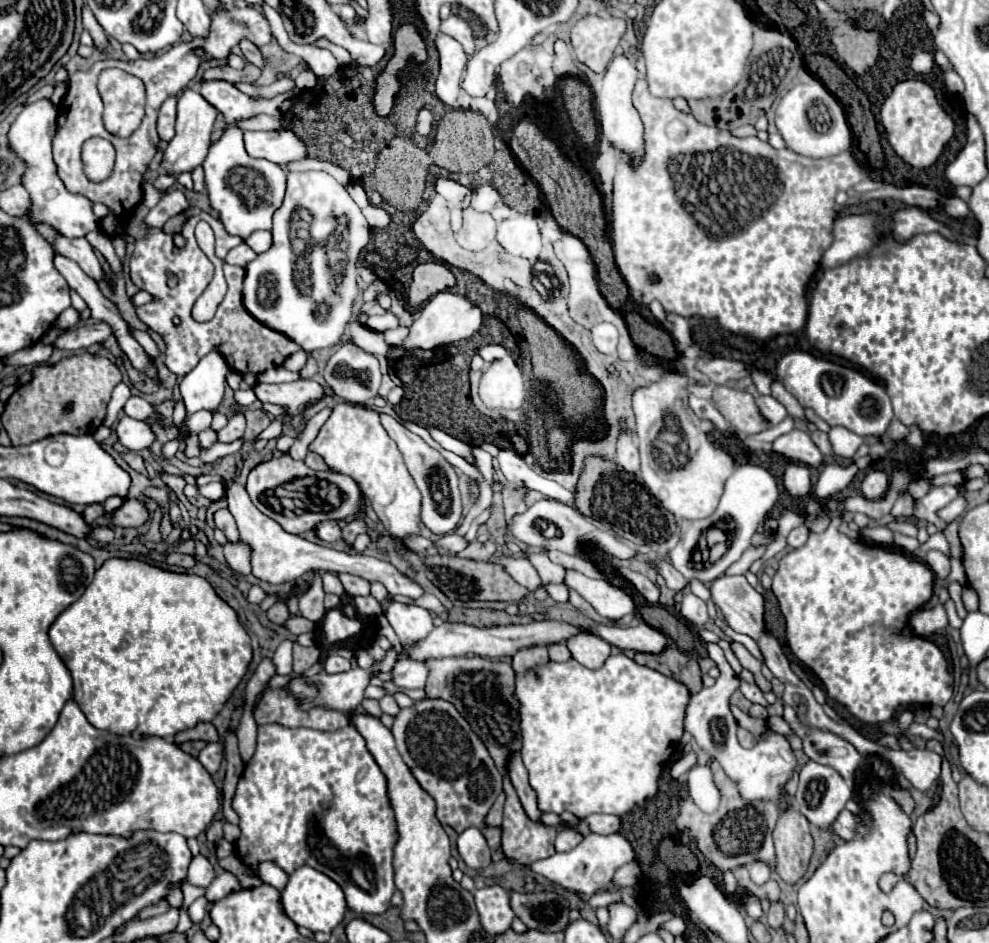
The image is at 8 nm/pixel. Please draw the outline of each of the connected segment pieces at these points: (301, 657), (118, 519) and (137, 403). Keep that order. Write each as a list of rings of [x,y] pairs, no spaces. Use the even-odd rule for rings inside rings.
[[[294,643],[294,671],[296,671],[296,673],[304,673],[304,671],[310,669],[318,659],[320,659],[320,649],[318,649],[316,645],[312,645],[312,647],[302,647],[302,645]]]
[[[126,501],[114,515],[112,515],[112,525],[122,525],[122,527],[136,527],[142,525],[148,519],[148,511],[140,501]]]
[[[130,397],[126,401],[126,407],[124,407],[126,415],[132,417],[132,419],[140,419],[140,421],[146,421],[146,419],[158,419],[152,411],[152,405],[148,401],[144,401],[142,397]]]

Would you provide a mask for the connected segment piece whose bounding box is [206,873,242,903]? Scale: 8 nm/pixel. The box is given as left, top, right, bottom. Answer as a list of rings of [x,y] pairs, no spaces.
[[[222,873],[222,875],[218,875],[212,883],[210,883],[210,887],[206,889],[206,899],[210,901],[210,903],[214,903],[214,901],[218,901],[218,899],[224,899],[228,893],[232,893],[232,891],[238,891],[238,889],[242,889],[240,887],[240,883],[238,883],[238,879],[232,875],[232,873]]]

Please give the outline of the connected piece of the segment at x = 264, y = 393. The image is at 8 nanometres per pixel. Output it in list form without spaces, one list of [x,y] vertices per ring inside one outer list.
[[[298,379],[292,383],[278,383],[278,385],[254,385],[256,397],[264,403],[274,403],[284,407],[284,415],[290,417],[290,425],[294,431],[302,433],[306,429],[306,409],[310,401],[322,399],[325,396],[320,383],[312,379]]]

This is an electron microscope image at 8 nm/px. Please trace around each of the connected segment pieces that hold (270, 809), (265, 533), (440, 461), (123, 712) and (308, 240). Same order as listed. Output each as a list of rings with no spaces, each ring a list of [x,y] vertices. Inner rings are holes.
[[[278,723],[260,725],[256,751],[244,769],[232,807],[240,815],[242,831],[236,851],[250,873],[256,875],[256,865],[266,859],[274,861],[286,873],[310,865],[342,887],[346,903],[354,913],[382,915],[392,907],[390,899],[396,891],[392,857],[394,841],[398,841],[394,811],[388,799],[386,777],[366,749],[366,741],[352,725],[332,733],[306,727],[290,729]]]
[[[222,479],[220,483],[224,485],[224,497],[226,497],[230,513],[236,519],[240,539],[252,547],[252,575],[254,577],[268,581],[268,583],[286,583],[295,582],[306,571],[334,571],[334,573],[358,575],[366,581],[380,581],[380,583],[384,583],[388,593],[392,593],[394,597],[402,595],[402,597],[416,601],[424,595],[424,589],[412,577],[400,573],[394,565],[390,565],[386,561],[380,561],[380,559],[374,559],[374,557],[368,557],[368,555],[358,555],[358,553],[334,551],[334,549],[328,549],[328,547],[314,545],[314,543],[302,539],[298,535],[286,533],[276,521],[268,519],[266,515],[262,515],[252,505],[246,489],[238,481]]]
[[[380,413],[382,425],[388,431],[388,435],[398,443],[398,449],[404,455],[406,467],[416,483],[416,487],[422,493],[422,513],[420,519],[422,523],[434,533],[434,535],[448,535],[454,533],[456,527],[462,521],[462,499],[460,499],[460,489],[458,489],[458,475],[452,469],[452,465],[430,445],[426,445],[418,435],[408,431],[396,415]]]
[[[118,557],[104,561],[102,567],[96,571],[94,581],[84,591],[84,595],[58,615],[58,619],[50,627],[50,641],[72,673],[74,701],[78,701],[78,707],[82,709],[86,719],[98,729],[106,729],[118,735],[132,735],[132,737],[140,737],[140,735],[174,737],[176,733],[194,727],[198,721],[212,721],[214,715],[226,703],[226,699],[232,695],[232,691],[238,687],[242,677],[246,675],[248,663],[252,659],[250,637],[246,629],[240,625],[236,611],[216,595],[216,591],[206,579],[190,573],[174,573],[160,567],[152,567],[138,559],[118,559]]]
[[[324,171],[288,173],[284,201],[274,211],[272,235],[272,247],[246,265],[242,291],[246,311],[306,351],[338,345],[346,325],[352,321],[354,303],[360,295],[356,261],[370,241],[370,227],[360,207],[352,201],[346,187]],[[332,249],[344,255],[342,275],[330,265],[328,253]],[[320,307],[330,307],[332,319],[320,317]]]

